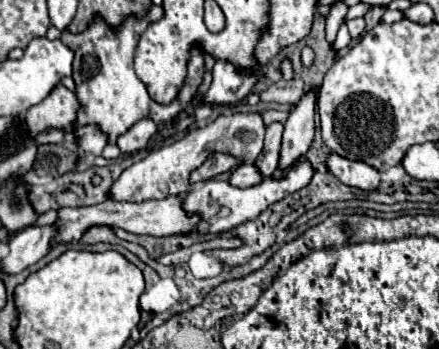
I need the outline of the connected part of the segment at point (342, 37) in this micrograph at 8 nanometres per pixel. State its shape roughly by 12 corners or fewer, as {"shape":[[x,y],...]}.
{"shape":[[341,24],[335,50],[345,50],[351,44],[347,24]]}

